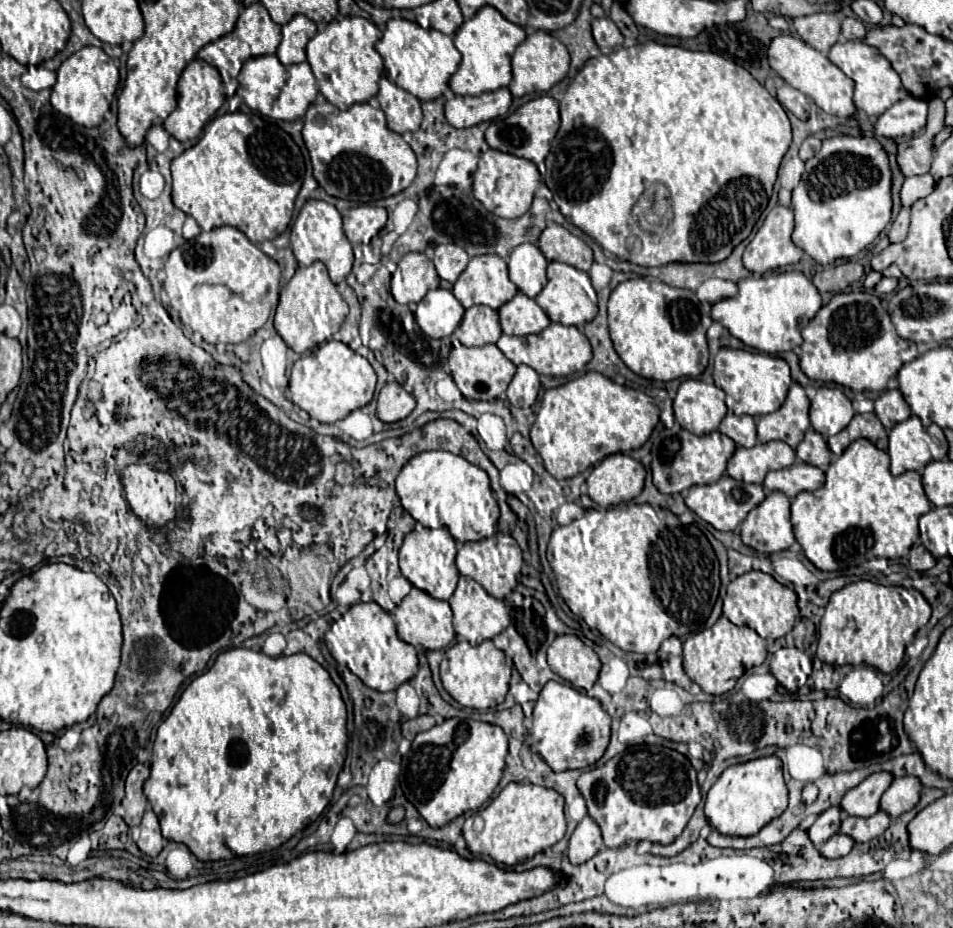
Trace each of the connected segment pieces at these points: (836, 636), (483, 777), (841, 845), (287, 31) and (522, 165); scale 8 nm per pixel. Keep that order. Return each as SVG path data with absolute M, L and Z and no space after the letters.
M857 581L835 591L820 621L816 657L829 665L869 665L881 673L899 667L905 647L929 621L931 607L915 589Z
M451 717L445 719L441 725L435 725L429 731L419 733L413 739L409 757L405 755L401 763L401 789L431 827L443 827L455 817L463 815L465 811L479 809L491 797L491 793L501 781L505 757L507 757L507 735L503 733L501 727L483 721Z
M835 833L827 843L821 845L819 851L821 851L821 855L825 855L825 857L829 857L829 859L837 859L837 857L847 855L853 845L855 845L853 837L847 837L847 835L843 835L843 833Z
M305 15L293 17L283 25L283 41L277 49L277 57L283 65L295 65L305 61L305 45L317 33L317 25Z
M487 149L479 157L479 167L473 175L473 195L483 203L483 207L489 213L495 213L497 217L505 217L505 219L515 219L529 211L539 179L541 175L533 161L515 157L511 153Z

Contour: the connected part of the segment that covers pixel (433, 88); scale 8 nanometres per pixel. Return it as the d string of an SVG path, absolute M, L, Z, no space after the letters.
M391 19L387 21L387 29L383 31L381 41L377 43L377 51L385 61L385 69L389 77L411 95L429 101L441 97L449 89L451 75L459 69L461 53L455 49L453 39L435 29L423 29L407 19Z

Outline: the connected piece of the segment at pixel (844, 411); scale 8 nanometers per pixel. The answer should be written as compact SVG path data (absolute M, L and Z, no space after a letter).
M819 387L811 401L811 425L823 437L837 435L853 419L855 411L845 393L837 387Z

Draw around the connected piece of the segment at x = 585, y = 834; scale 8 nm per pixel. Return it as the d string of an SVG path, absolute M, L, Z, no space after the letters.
M585 815L569 839L569 861L575 865L585 863L601 847L603 847L603 839L601 839L599 825L589 815Z

